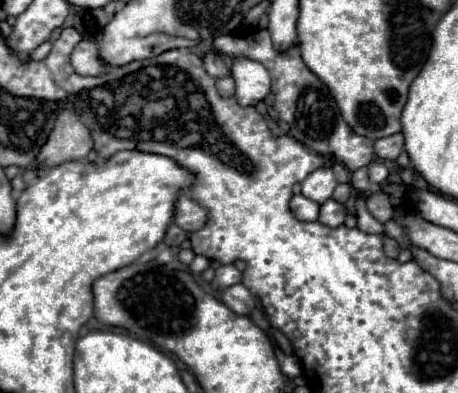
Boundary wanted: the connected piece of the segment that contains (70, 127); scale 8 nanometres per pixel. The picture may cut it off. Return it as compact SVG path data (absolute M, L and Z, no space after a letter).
M65 110L57 118L57 124L49 134L49 140L37 156L37 170L45 172L63 162L85 160L91 150L93 140L89 136L89 130L77 120L75 114Z

